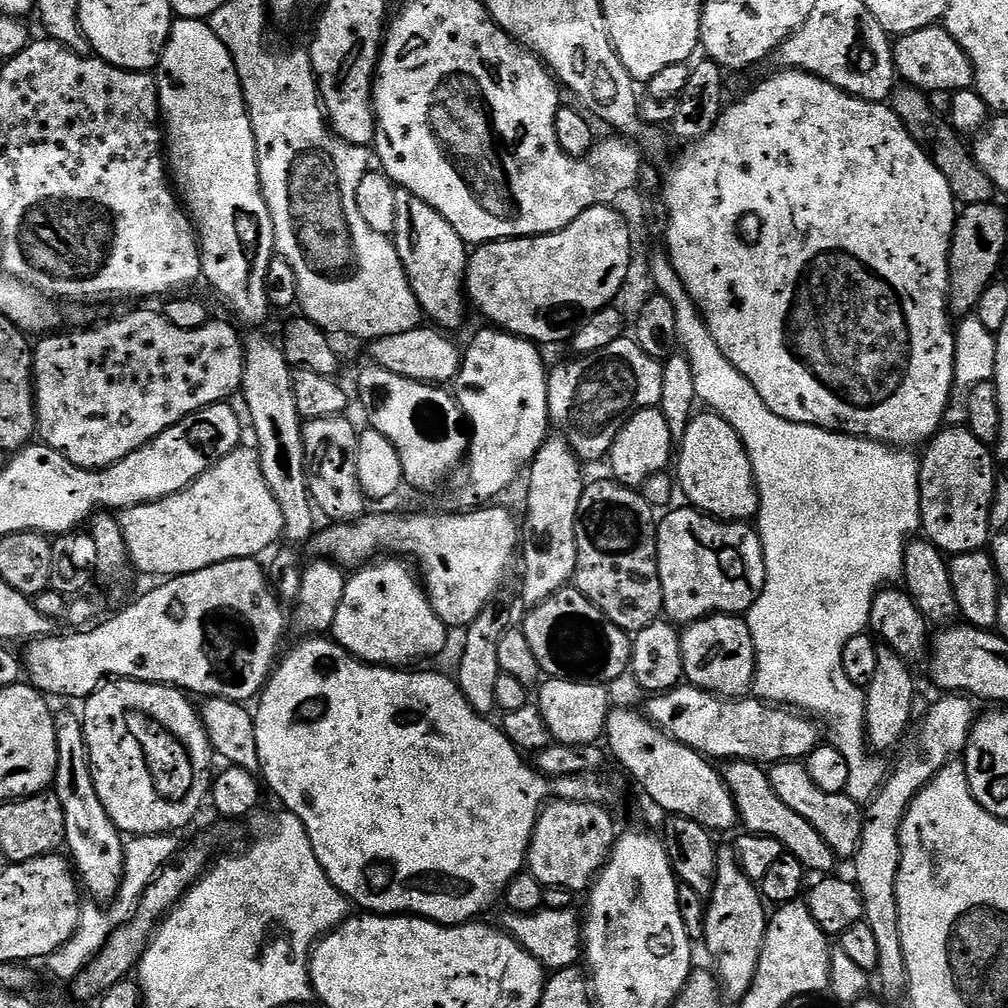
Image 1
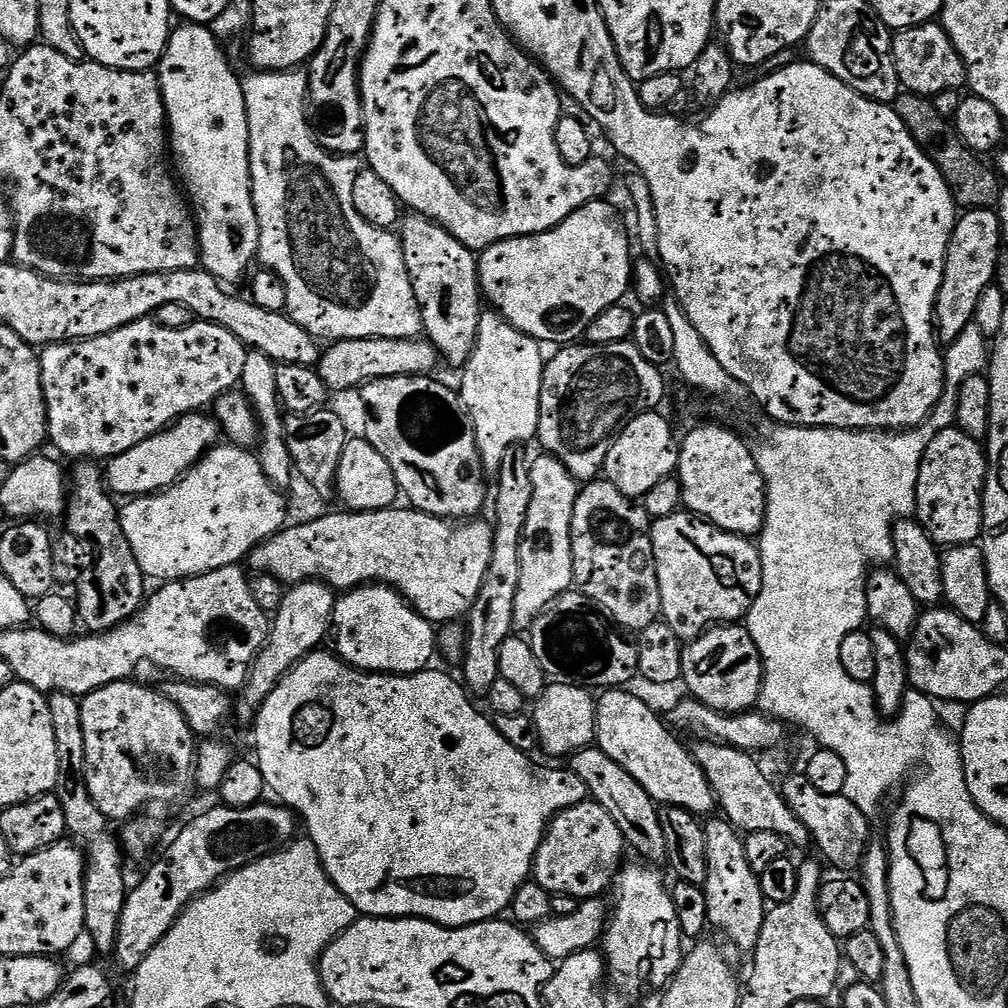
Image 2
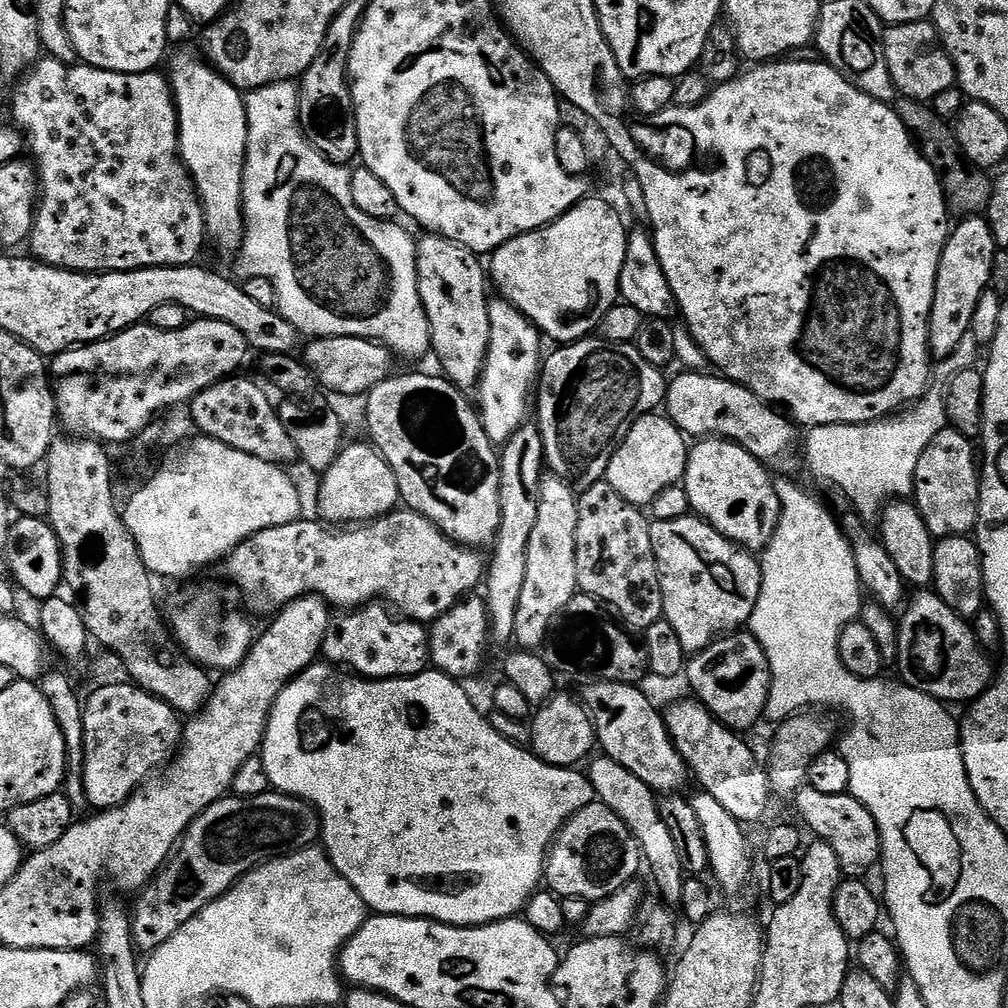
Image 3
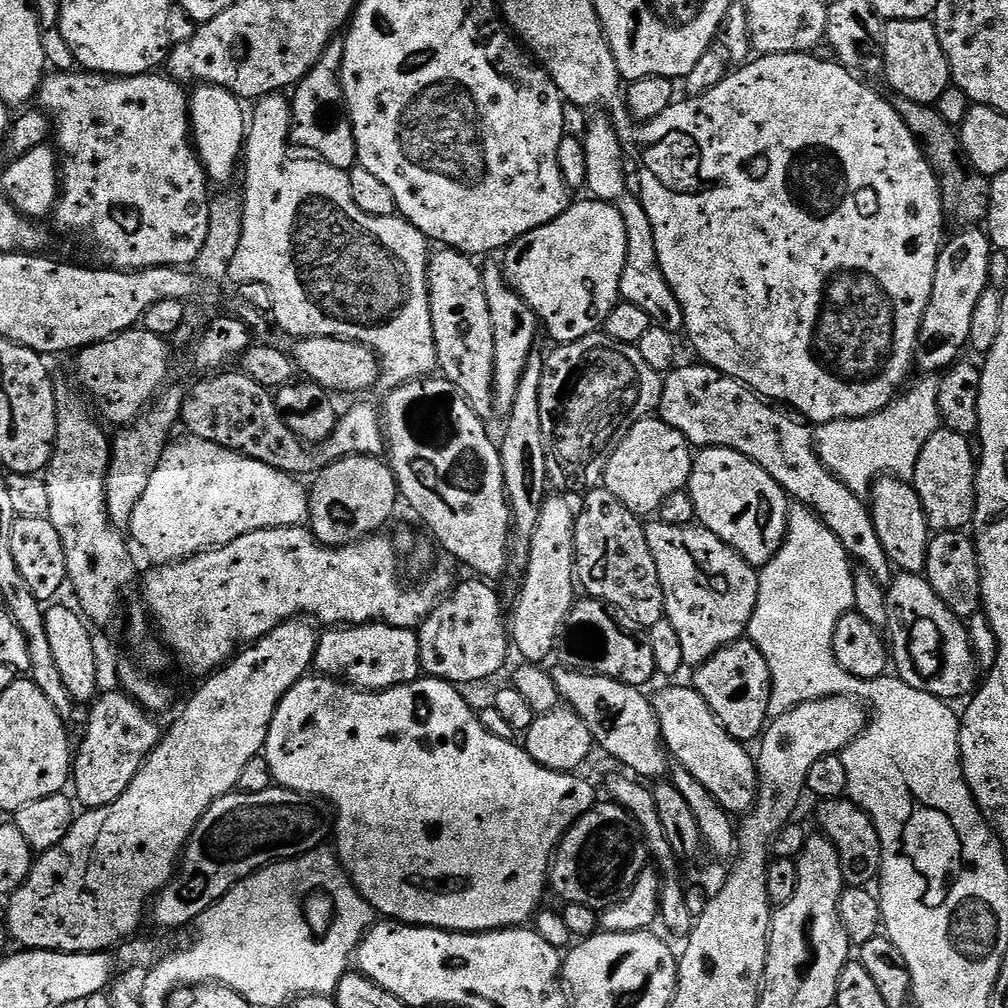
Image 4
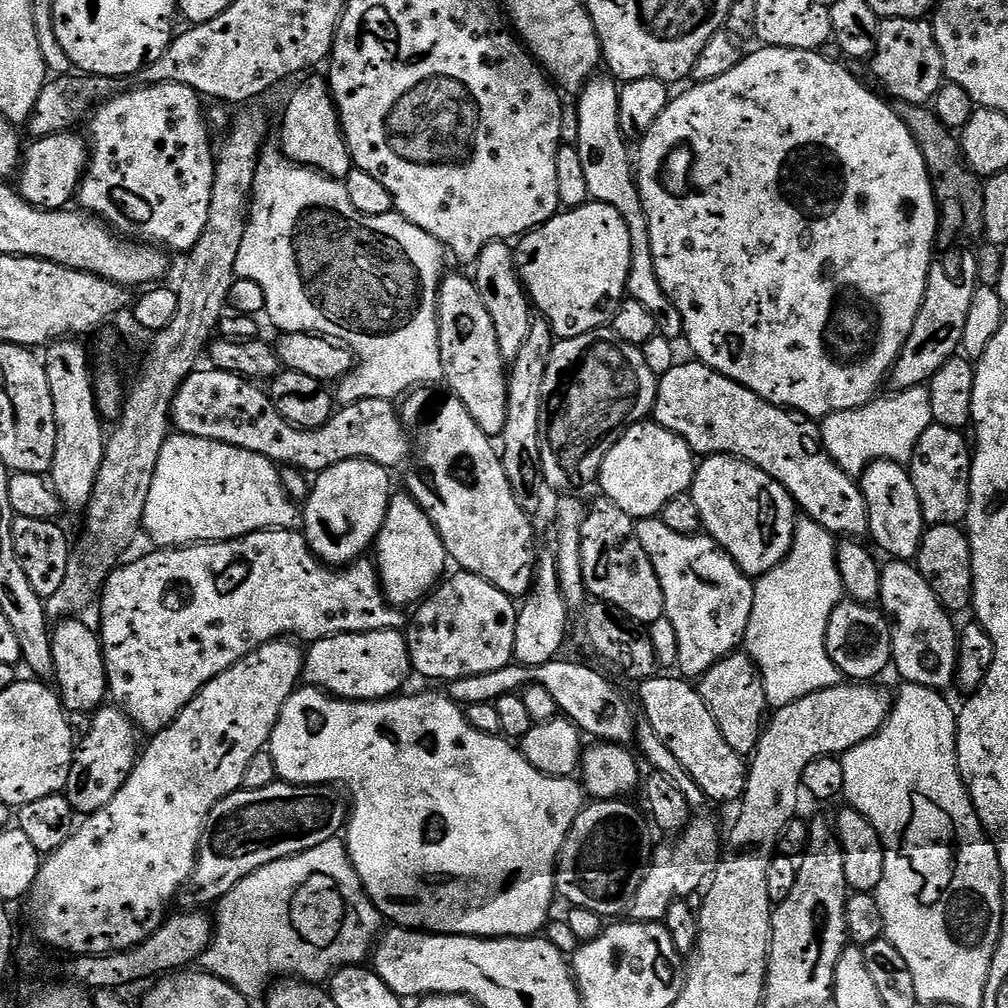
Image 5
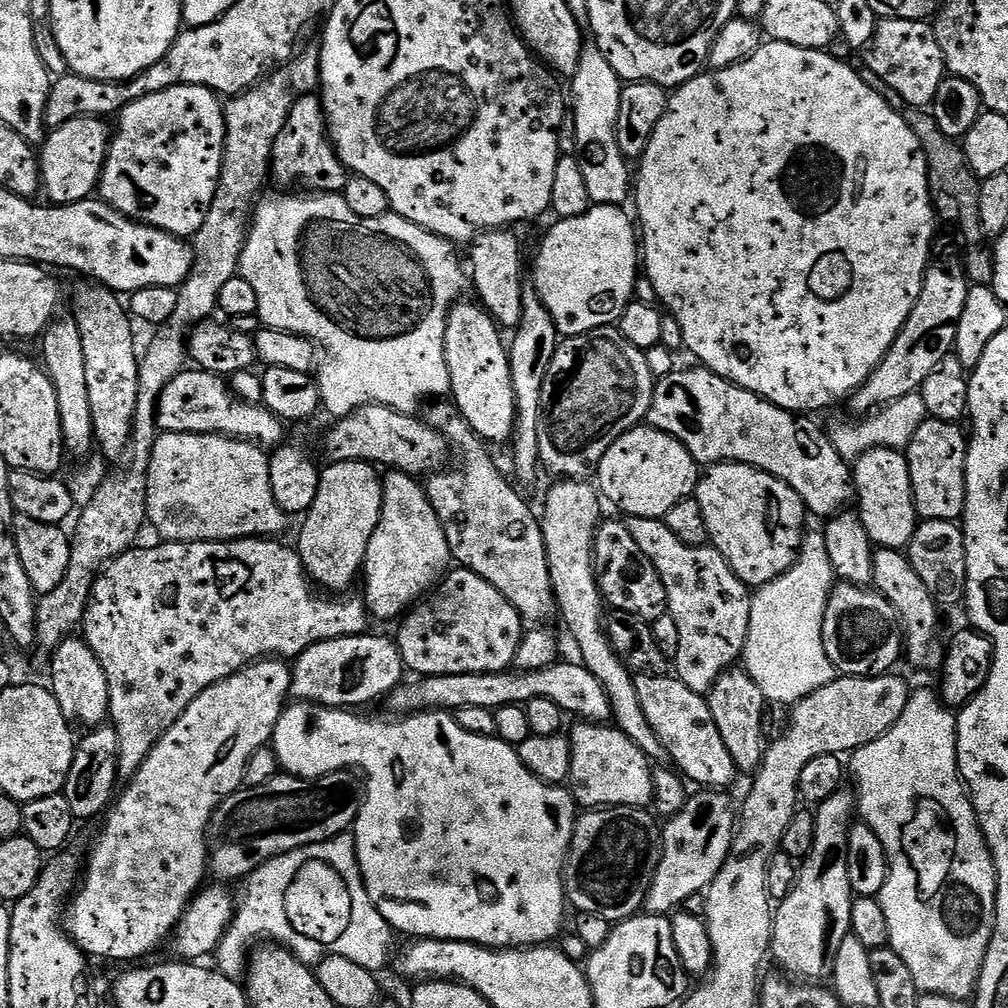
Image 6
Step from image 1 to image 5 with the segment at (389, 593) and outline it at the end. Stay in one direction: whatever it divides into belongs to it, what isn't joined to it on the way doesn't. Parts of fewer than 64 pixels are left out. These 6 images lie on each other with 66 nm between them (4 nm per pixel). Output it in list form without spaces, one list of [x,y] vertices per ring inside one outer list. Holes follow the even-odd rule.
[[[359,632],[315,641],[304,657],[302,680],[342,700],[382,700],[397,695],[413,675],[405,633]],[[312,648],[312,649],[311,649]]]

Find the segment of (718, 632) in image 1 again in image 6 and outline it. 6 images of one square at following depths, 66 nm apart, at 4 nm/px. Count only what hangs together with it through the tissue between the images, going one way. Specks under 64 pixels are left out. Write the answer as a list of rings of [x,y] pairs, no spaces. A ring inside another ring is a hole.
[[[733,666],[723,672],[714,682],[714,686],[706,694],[710,714],[714,714],[714,726],[718,726],[718,734],[722,734],[722,742],[726,750],[730,750],[730,758],[734,758],[737,773],[755,773],[764,761],[764,708],[766,701],[762,690],[750,678],[750,674],[743,667]]]

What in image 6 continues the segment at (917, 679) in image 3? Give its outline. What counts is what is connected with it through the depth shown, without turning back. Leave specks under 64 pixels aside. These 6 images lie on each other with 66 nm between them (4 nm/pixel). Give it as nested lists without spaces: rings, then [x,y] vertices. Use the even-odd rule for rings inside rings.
[[[876,548],[872,553],[875,591],[892,603],[902,633],[902,652],[916,668],[924,672],[939,673],[944,665],[945,645],[936,639],[940,636],[940,616],[936,600],[930,594],[926,582],[918,578],[912,563],[903,551],[895,548]]]

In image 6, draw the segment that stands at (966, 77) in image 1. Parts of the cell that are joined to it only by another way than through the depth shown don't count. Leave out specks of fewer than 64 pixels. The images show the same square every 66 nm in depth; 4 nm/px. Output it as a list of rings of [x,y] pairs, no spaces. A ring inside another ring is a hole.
[[[881,19],[876,26],[876,33],[867,49],[868,68],[893,92],[901,96],[909,108],[927,109],[931,105],[934,94],[938,94],[938,86],[944,81],[946,69],[942,58],[942,46],[938,46],[936,29],[928,20],[885,20]]]

